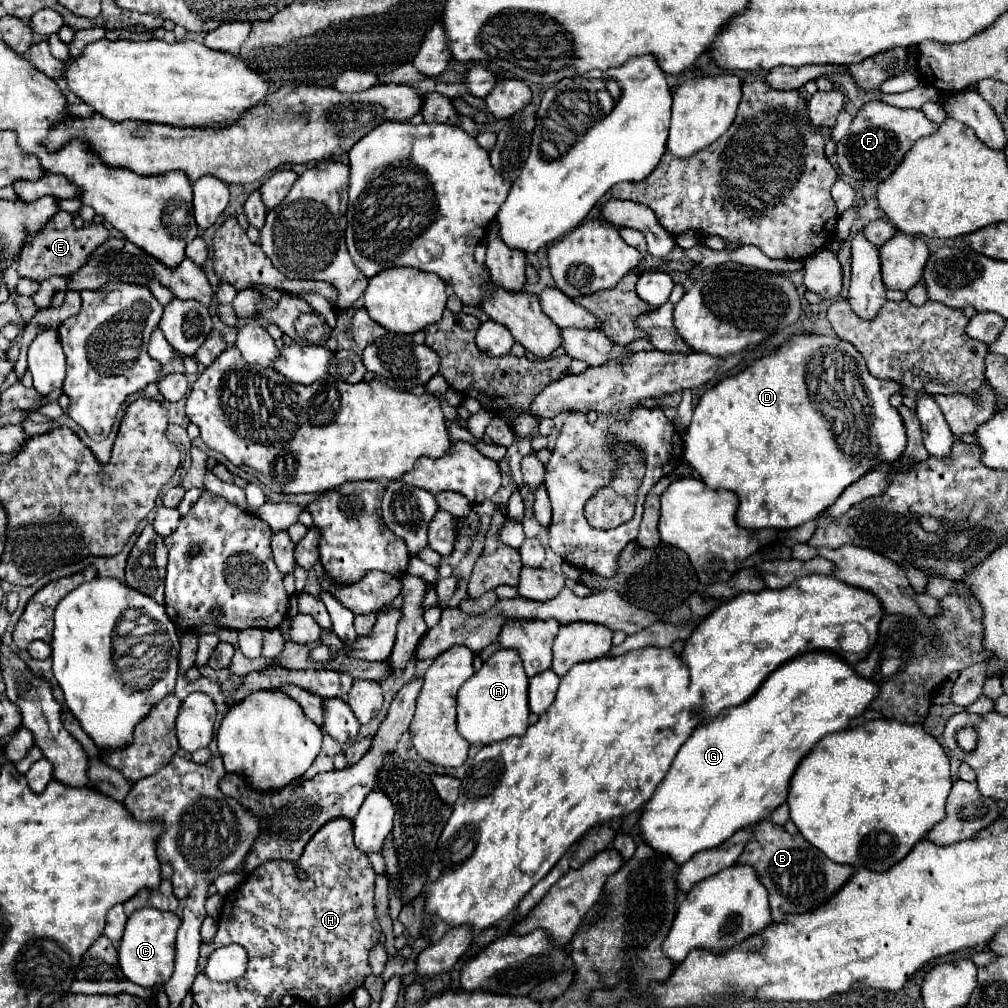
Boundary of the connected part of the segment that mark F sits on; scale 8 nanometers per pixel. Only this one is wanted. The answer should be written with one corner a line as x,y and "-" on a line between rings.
878,100
862,104
852,120
846,140
836,142
836,164
840,172
852,180
886,180
902,162
910,146
922,138
936,132
936,126
924,116
922,110
902,110

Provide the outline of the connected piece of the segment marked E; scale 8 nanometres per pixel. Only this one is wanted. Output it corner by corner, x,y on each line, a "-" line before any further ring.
58,212
46,228
34,236
22,250
20,262
18,262
18,274
20,278
30,278
34,282
42,282
54,274
58,276
70,276
78,268
82,268
88,260
88,256
106,240
110,238
110,232
96,222
90,222
82,228
74,226
74,216
70,212

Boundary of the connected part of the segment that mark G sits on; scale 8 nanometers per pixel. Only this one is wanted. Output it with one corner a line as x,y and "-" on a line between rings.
814,652
814,656
802,656
802,660
782,664
782,668
774,670
766,684
746,700
746,704
728,708
722,716
706,720
682,744
664,780
654,790
650,802
642,808
638,836
652,846
654,852
668,856
682,866
696,852
716,848
738,830
758,824
758,820
768,818
786,802
788,784
796,764
800,764
812,746
826,734
844,730
848,722
860,716
876,696
878,686
870,680
860,680
848,664
842,664
840,656
822,656
822,652

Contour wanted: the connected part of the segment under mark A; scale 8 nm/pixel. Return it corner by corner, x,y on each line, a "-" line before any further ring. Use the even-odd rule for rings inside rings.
502,648
494,652
478,672
474,672
458,690
458,732
470,744
492,744
506,740
510,736
522,736
528,728
528,676
524,674
524,666
520,656
512,648

